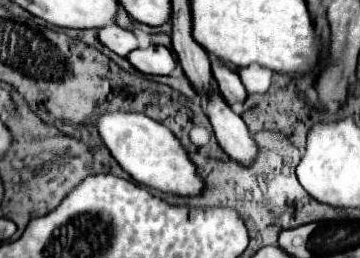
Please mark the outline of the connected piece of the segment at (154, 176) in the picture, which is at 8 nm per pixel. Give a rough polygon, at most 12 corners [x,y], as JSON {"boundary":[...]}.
{"boundary":[[99,113],[95,125],[137,183],[195,197],[185,147],[143,113]]}

